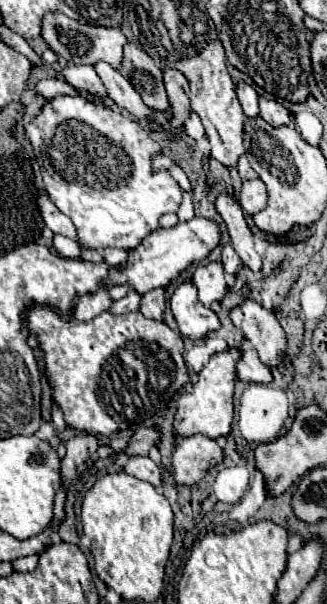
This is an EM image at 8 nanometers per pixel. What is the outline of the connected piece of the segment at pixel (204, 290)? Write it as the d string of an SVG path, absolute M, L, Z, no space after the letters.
M202 262L196 268L192 282L198 286L198 298L204 306L212 306L220 302L228 290L222 262Z

